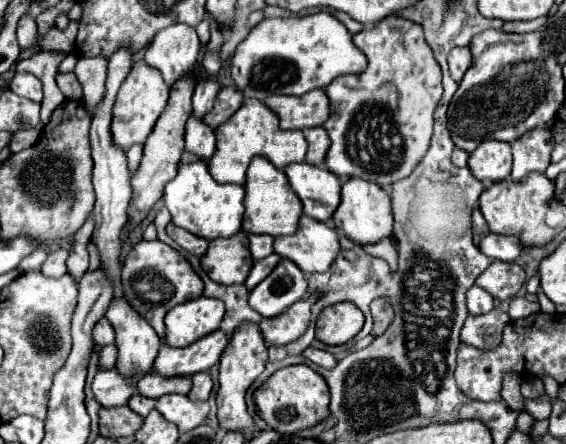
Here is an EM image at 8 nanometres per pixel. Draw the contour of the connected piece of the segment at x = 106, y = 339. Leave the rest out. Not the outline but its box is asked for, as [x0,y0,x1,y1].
[94,318,114,346]

